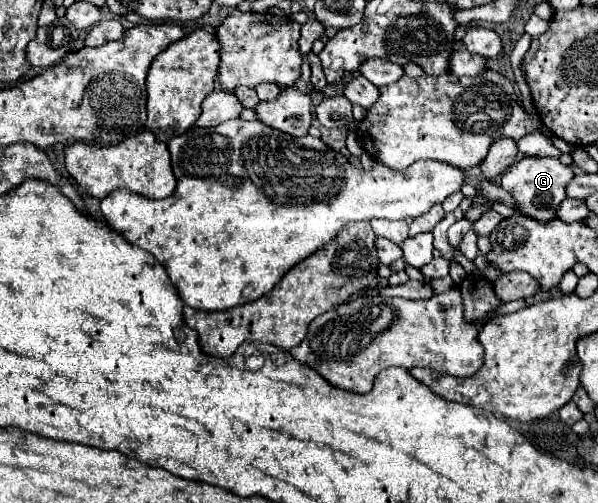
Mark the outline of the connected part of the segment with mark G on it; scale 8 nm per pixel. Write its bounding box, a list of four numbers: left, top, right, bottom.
[501,157,575,223]

